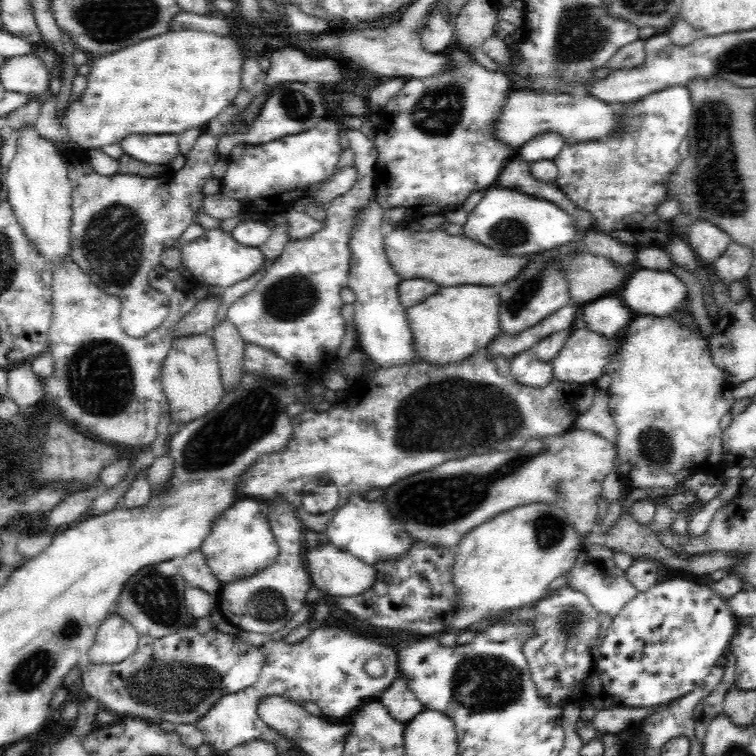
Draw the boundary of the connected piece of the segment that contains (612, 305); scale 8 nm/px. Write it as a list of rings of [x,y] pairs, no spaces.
[[[600,298],[582,306],[579,314],[588,330],[605,335],[608,339],[622,334],[622,328],[627,328],[632,321],[632,310],[622,298]]]

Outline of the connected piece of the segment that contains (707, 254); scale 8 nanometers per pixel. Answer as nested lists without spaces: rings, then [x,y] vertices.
[[[696,221],[689,229],[686,240],[699,260],[708,266],[721,257],[733,242],[727,232],[708,221]]]

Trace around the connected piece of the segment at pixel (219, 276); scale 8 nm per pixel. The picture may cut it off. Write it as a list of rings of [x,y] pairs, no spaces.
[[[220,228],[205,229],[203,235],[180,248],[181,269],[188,270],[192,278],[212,286],[228,288],[236,282],[256,276],[262,268],[265,269],[265,255],[258,247],[238,244],[230,232]]]

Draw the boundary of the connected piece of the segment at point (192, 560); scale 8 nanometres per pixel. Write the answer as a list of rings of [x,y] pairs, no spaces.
[[[200,549],[180,559],[178,567],[186,585],[201,588],[212,596],[219,594],[222,584],[212,575],[211,568],[207,565],[204,553]]]

